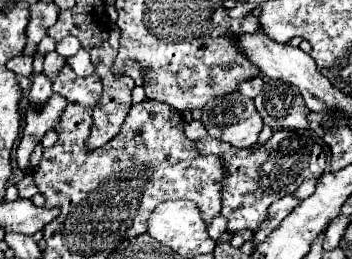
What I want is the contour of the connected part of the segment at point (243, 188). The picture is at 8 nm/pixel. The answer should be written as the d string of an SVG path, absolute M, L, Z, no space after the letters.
M196 120L186 124L184 132L196 144L200 154L214 154L220 160L224 160L220 214L228 220L230 234L236 234L240 230L256 232L262 226L266 210L272 202L284 198L286 194L292 194L306 178L318 178L326 170L326 154L322 146L300 132L276 130L266 144L256 144L252 148L240 150L206 134L204 124Z

